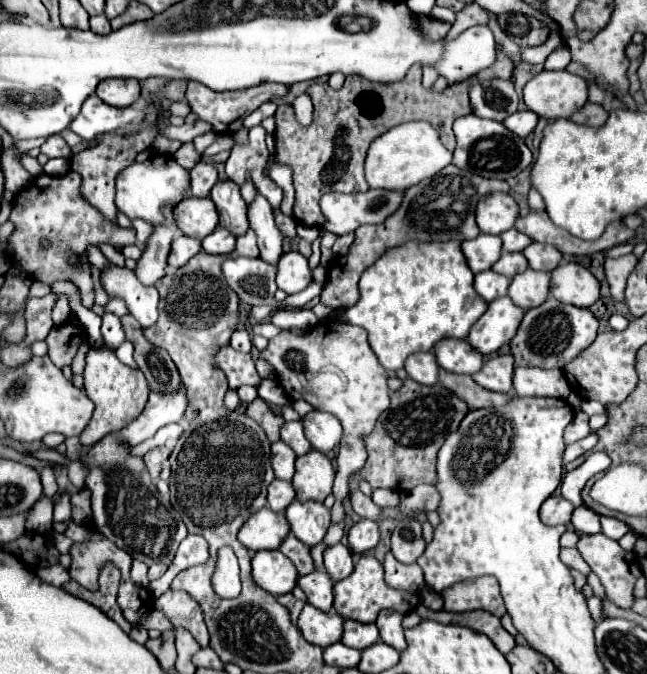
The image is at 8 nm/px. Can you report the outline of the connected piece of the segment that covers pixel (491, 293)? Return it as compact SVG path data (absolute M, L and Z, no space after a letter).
M485 270L485 272L475 276L475 290L479 292L479 296L485 302L495 300L497 296L505 296L509 284L511 284L511 280L507 276L497 274L493 270Z

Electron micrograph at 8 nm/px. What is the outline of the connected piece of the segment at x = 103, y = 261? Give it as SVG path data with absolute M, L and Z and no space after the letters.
M89 246L87 250L87 259L91 264L95 265L100 270L110 264L97 246Z

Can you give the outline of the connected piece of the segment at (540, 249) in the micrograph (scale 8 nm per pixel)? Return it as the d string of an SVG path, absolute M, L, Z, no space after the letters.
M531 242L525 250L523 250L529 266L533 270L545 270L551 272L559 266L561 262L561 252L553 246L553 244L543 244L543 242Z

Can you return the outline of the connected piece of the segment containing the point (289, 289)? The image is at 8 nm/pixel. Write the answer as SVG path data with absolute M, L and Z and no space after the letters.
M287 252L277 264L277 286L287 294L305 290L311 284L311 268L301 252Z

